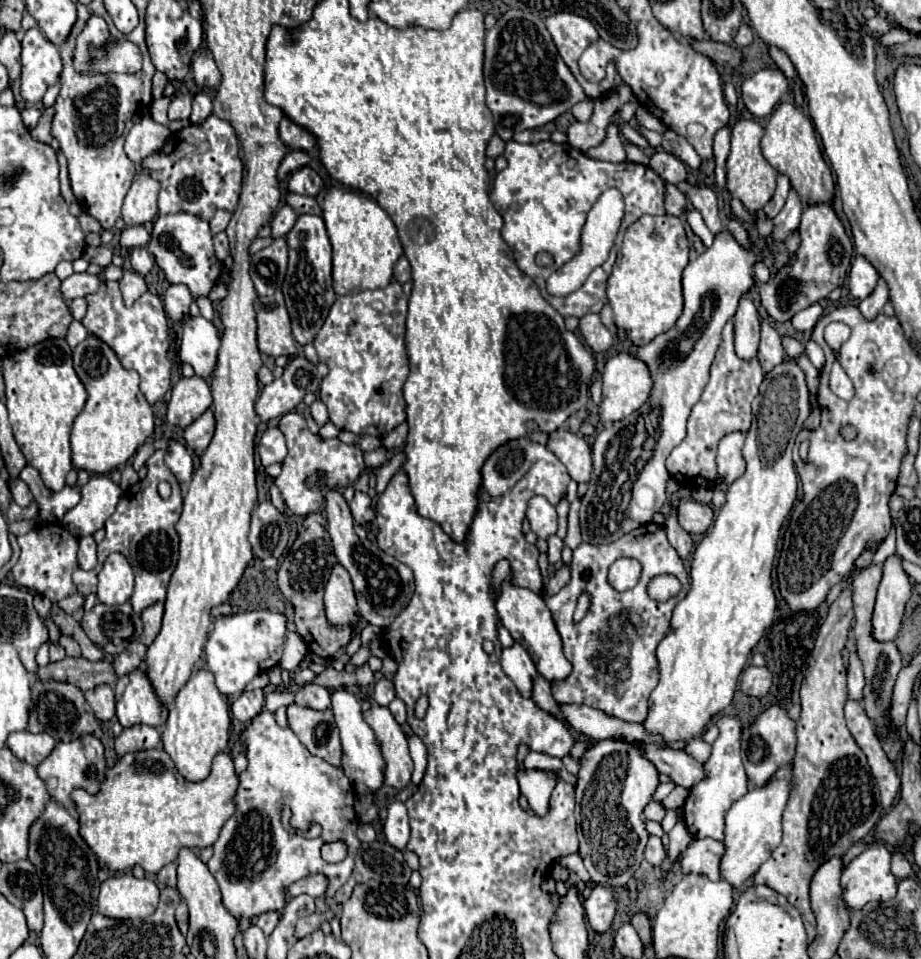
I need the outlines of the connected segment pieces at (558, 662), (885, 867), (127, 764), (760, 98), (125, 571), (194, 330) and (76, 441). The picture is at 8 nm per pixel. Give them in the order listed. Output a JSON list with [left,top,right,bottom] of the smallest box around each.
[[496,580,572,680],[842,842,896,908],[70,746,238,874],[742,68,790,116],[98,552,134,604],[178,316,218,380],[72,334,154,474]]

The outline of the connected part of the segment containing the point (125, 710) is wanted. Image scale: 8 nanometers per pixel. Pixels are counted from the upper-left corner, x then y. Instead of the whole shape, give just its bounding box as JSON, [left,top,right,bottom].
[116,668,168,728]

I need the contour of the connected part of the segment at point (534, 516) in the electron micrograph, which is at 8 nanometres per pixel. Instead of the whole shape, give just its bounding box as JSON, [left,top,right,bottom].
[526,496,558,538]

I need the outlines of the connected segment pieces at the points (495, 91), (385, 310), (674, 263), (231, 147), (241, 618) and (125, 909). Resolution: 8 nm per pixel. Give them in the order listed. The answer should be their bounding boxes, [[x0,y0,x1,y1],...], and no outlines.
[[484,8,586,142],[314,280,410,438],[608,216,692,346],[140,114,244,220],[206,610,286,696],[98,874,160,918]]

